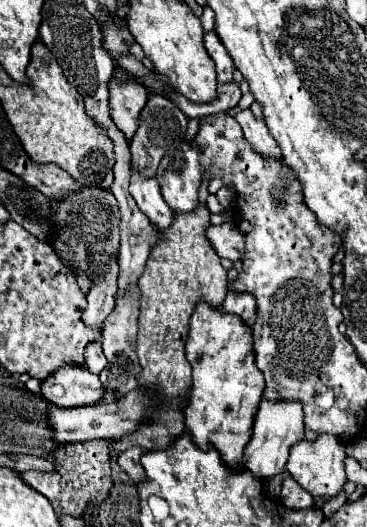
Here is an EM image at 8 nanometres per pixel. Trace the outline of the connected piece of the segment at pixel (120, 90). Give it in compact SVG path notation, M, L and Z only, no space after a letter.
M114 79L110 81L110 113L128 143L138 129L138 115L146 101L146 89L138 87L138 83L126 83L126 87L118 87Z

